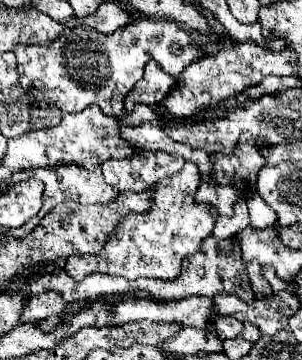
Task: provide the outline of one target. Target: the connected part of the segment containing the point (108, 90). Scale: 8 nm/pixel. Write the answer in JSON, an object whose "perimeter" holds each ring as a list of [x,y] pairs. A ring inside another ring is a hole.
{"perimeter":[[[132,21],[110,35],[94,29],[64,31],[52,45],[16,47],[20,87],[38,101],[56,105],[62,113],[78,113],[90,105],[98,105],[108,115],[124,111],[124,97],[140,81],[144,65],[156,61],[164,73],[178,77],[184,67],[198,61],[202,53],[192,45],[186,29],[170,21]]]}

